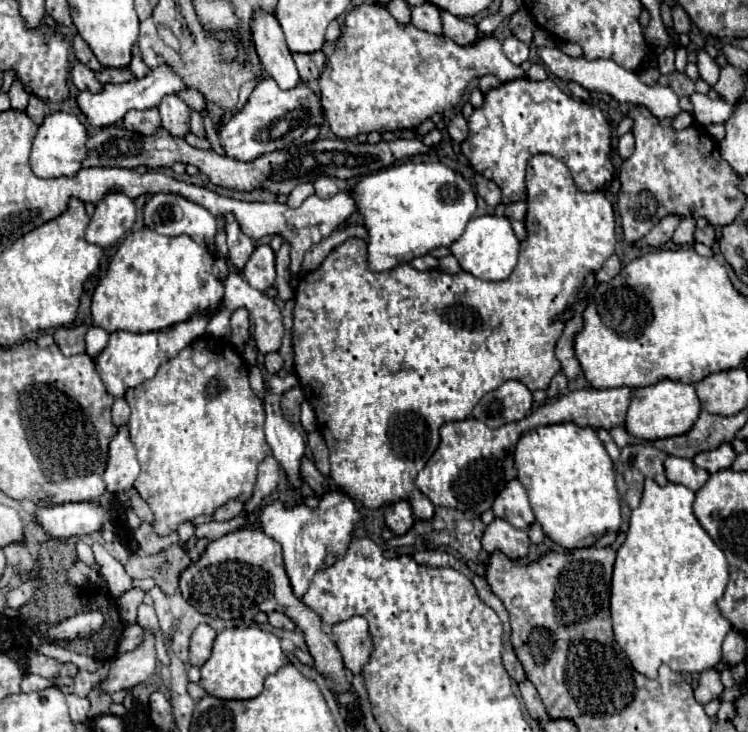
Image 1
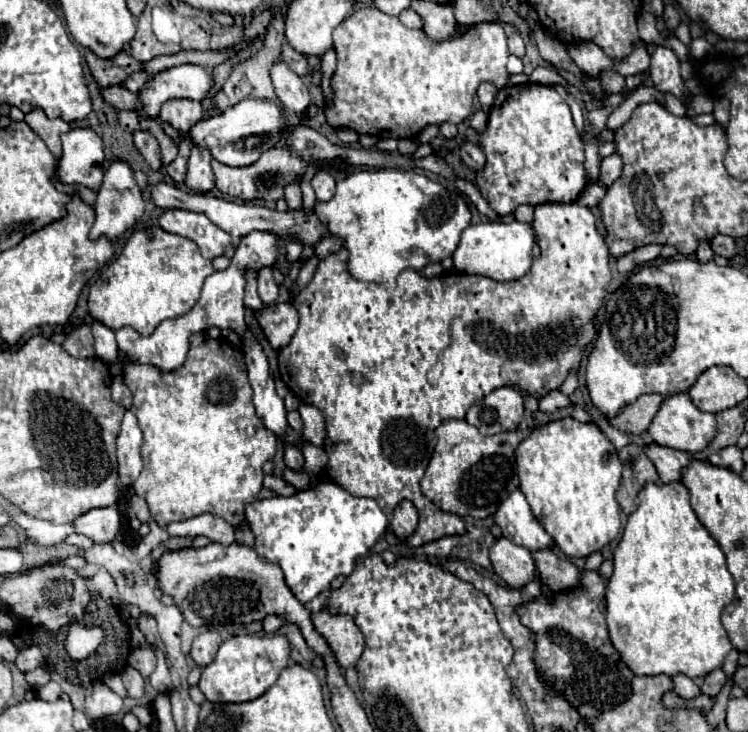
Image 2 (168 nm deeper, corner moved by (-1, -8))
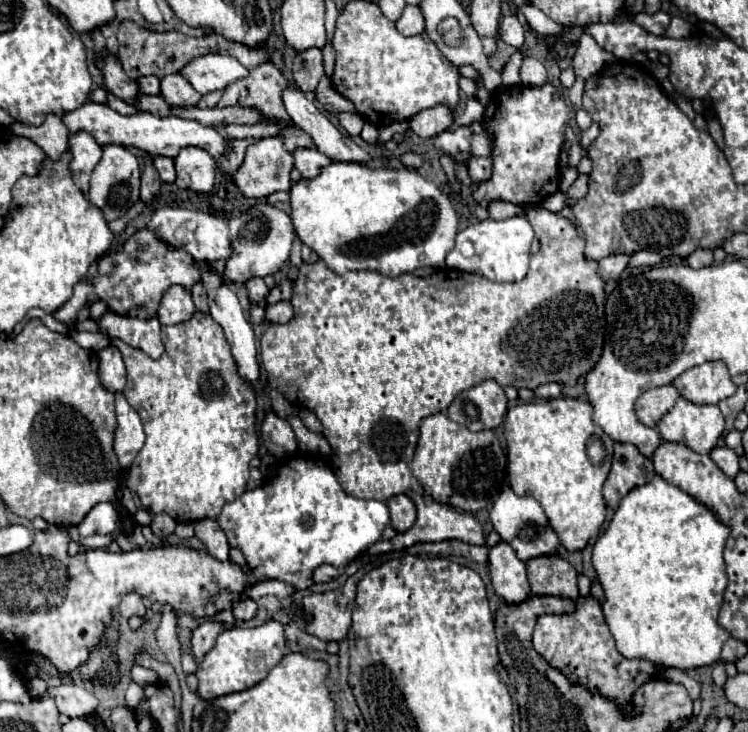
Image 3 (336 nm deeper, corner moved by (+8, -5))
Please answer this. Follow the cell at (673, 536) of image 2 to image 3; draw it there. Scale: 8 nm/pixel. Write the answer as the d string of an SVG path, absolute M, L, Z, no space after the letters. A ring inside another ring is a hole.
M654 475L646 485L634 487L620 501L610 525L594 543L592 565L606 595L602 605L604 617L616 639L618 651L626 659L648 659L682 671L712 665L720 659L722 645L730 637L716 621L728 583L722 559L728 535L730 527L724 525L712 509L680 487L664 481L660 475Z

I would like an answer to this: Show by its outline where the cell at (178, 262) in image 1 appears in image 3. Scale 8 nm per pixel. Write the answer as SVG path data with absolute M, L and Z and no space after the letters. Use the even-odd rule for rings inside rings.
M142 229L136 235L132 235L118 253L108 255L100 261L98 275L92 285L86 281L80 281L76 285L72 299L68 301L68 305L56 309L54 319L68 327L74 327L80 307L94 303L96 299L104 299L108 303L108 309L116 315L140 319L154 317L158 303L168 287L184 285L190 289L194 283L200 281L200 273L196 267L192 267L192 261L192 255L184 249L172 249L166 243L158 241L150 229Z

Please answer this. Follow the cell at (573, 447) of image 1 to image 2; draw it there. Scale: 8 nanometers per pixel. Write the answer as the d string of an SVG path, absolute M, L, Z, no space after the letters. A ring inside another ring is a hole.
M563 418L549 422L531 432L515 450L517 456L517 476L519 488L529 500L533 516L549 532L559 550L569 558L585 558L597 550L603 550L611 540L617 538L621 528L619 502L615 492L621 480L621 462L617 450L607 440L607 436L595 424L581 424L573 418Z

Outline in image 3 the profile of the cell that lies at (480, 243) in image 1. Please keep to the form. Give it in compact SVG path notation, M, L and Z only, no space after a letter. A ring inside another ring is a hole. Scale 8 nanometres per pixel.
M514 215L502 221L486 219L476 225L466 227L456 235L456 245L446 257L446 265L458 271L468 271L482 275L490 281L498 283L514 283L522 281L528 273L530 261L530 245L534 239L534 229L524 215Z

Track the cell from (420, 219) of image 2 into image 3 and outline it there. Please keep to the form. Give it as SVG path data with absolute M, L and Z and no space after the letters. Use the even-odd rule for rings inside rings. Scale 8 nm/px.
M330 163L314 179L292 181L292 187L290 187L288 195L290 195L290 207L292 207L290 217L294 221L298 237L302 239L302 243L306 243L310 249L314 249L318 253L318 257L336 273L370 269L370 271L378 271L386 277L398 277L400 273L410 273L418 267L444 267L444 259L450 253L450 249L454 245L454 237L458 233L458 217L456 217L456 211L454 211L450 199L434 183L426 181L414 169L386 169L386 167L370 169L370 167L364 167L364 165L358 165L358 163Z

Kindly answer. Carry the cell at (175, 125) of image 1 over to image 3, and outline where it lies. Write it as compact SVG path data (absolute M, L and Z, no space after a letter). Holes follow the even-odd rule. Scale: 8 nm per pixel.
M172 73L162 79L162 97L170 105L194 107L202 95L196 93L196 89L192 89L190 81L182 73Z

